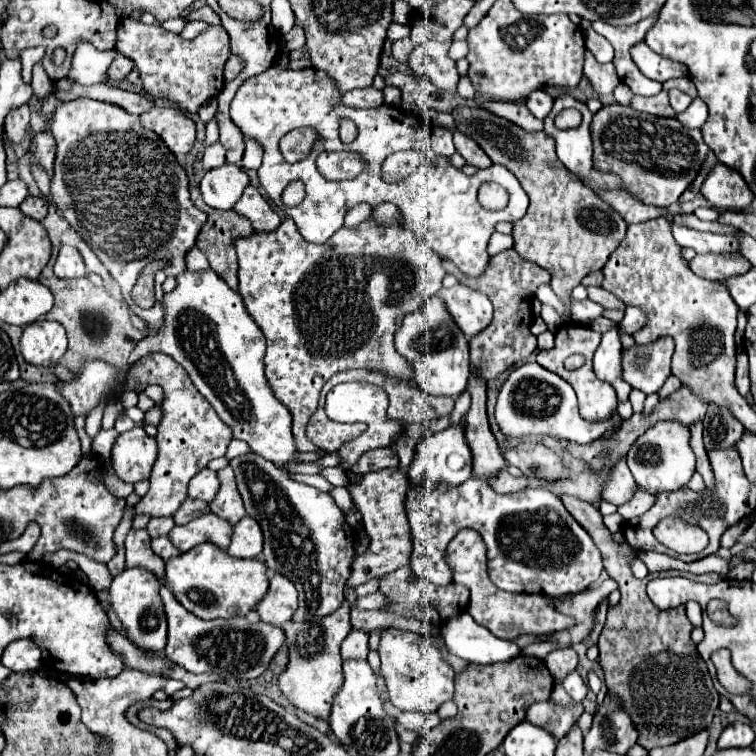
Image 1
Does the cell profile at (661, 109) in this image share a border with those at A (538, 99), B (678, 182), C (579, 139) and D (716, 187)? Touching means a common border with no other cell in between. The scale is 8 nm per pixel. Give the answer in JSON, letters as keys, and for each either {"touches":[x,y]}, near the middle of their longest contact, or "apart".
{"A":"apart","B":{"touches":[651,114]},"C":"apart","D":"apart"}

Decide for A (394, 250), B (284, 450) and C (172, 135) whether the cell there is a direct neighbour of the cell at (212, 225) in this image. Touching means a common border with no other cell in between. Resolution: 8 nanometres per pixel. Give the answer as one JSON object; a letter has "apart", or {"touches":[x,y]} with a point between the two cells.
{"A":{"touches":[237,256]},"B":{"touches":[223,279]},"C":"apart"}

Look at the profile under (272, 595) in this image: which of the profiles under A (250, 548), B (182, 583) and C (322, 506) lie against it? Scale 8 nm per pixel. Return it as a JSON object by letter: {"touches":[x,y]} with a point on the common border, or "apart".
{"A":"apart","B":{"touches":[264,595]},"C":{"touches":[296,590]}}

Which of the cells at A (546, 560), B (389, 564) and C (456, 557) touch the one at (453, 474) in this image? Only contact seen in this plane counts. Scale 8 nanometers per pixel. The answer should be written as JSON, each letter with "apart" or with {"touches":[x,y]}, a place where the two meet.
{"A":{"touches":[441,483]},"B":{"touches":[409,480]},"C":"apart"}

